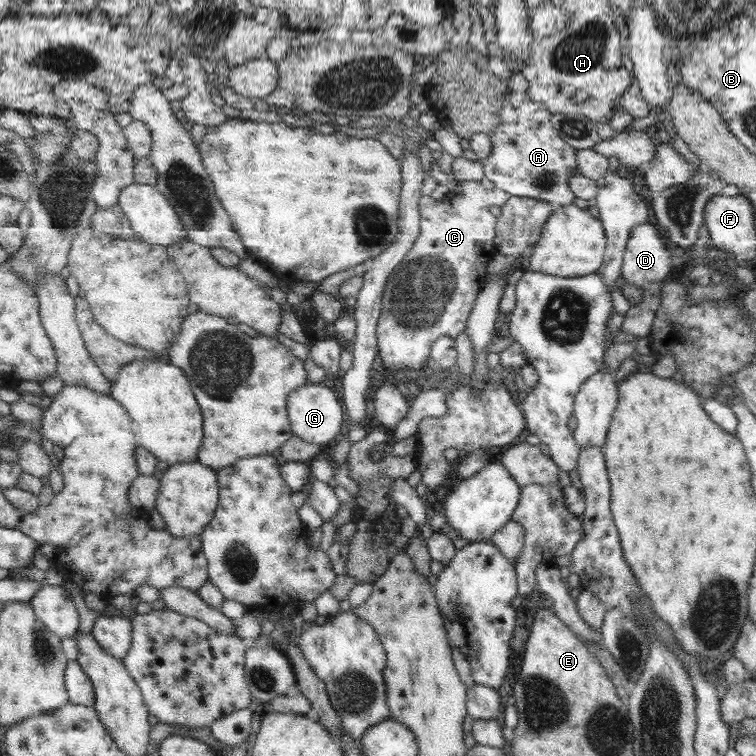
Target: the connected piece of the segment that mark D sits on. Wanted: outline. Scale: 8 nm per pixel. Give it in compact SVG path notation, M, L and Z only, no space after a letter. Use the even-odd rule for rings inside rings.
M644 222L633 226L622 254L619 282L624 281L641 289L650 282L663 281L667 278L671 258L659 235L657 229L650 223Z

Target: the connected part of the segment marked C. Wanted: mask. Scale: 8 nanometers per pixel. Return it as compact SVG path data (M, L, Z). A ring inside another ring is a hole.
M463 181L461 186L461 195L447 193L440 201L434 200L429 194L421 197L421 236L389 277L377 334L379 358L383 366L391 371L411 370L421 373L425 370L437 339L444 336L456 339L466 330L485 278L489 276L489 264L498 253L495 242L498 218L491 214L489 208L493 205L502 207L511 199L511 195L497 187L487 189L480 181Z

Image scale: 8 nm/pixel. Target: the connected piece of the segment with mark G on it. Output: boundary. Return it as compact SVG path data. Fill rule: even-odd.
M309 381L297 391L293 391L288 399L288 412L294 434L307 442L324 445L341 434L343 418L345 418L343 406L341 406L337 394L323 383Z

